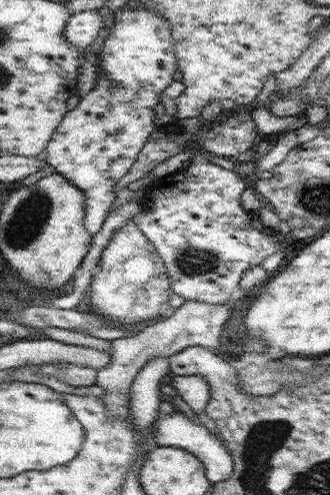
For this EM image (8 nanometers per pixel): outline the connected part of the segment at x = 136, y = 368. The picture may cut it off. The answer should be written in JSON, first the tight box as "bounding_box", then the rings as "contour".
{"bounding_box":[96,300,233,416],"contour":[[[186,300],[179,309],[172,310],[169,318],[162,320],[161,324],[154,324],[147,328],[140,328],[132,333],[121,334],[118,339],[111,340],[112,362],[107,368],[100,368],[96,377],[96,385],[107,391],[105,400],[106,409],[114,415],[131,416],[130,404],[127,403],[127,396],[130,397],[131,386],[136,375],[152,358],[156,356],[172,356],[188,348],[188,346],[204,346],[210,351],[217,350],[218,336],[224,329],[224,322],[228,314],[232,312],[233,302],[211,305],[204,301]]]}

